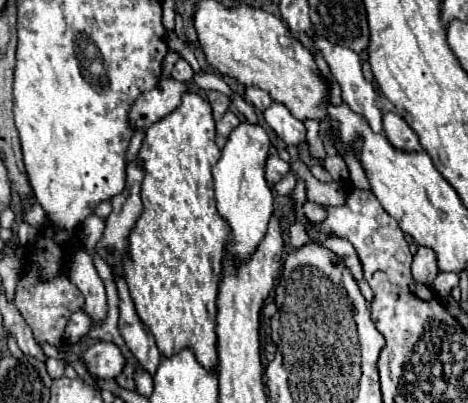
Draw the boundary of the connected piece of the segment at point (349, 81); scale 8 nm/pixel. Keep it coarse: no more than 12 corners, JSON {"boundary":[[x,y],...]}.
{"boundary":[[314,38],[342,100],[382,132],[374,86],[364,80],[358,54]]}

